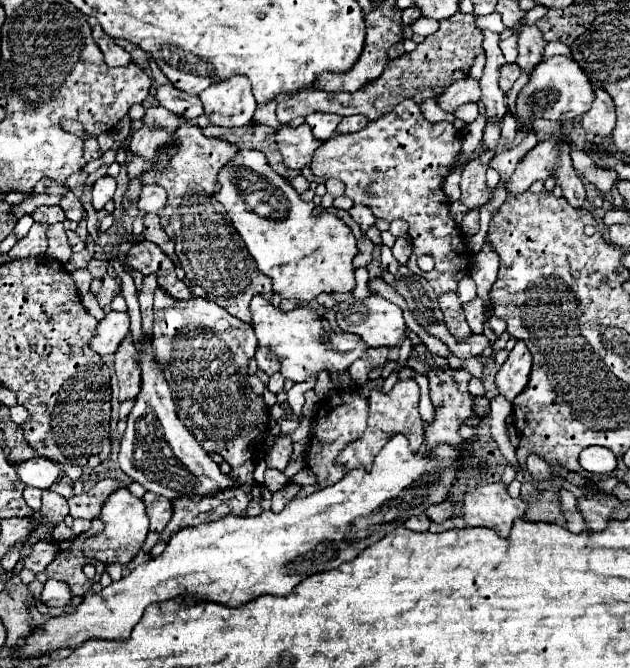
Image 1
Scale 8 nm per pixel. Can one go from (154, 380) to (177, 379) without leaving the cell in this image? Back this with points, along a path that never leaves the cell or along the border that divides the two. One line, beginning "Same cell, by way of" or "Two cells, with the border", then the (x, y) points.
Two cells, with the border (151, 340), (155, 360), (158, 362), (160, 369), (163, 370), (164, 377), (170, 386), (180, 421), (200, 442), (202, 449), (209, 452)

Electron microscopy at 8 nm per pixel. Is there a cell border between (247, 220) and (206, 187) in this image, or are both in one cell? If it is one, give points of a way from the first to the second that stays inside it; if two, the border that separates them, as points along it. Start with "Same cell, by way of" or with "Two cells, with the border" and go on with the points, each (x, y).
Two cells, with the border (225, 167), (218, 175), (221, 189), (213, 198), (224, 206), (227, 216), (232, 220), (236, 231), (240, 234), (248, 248)

